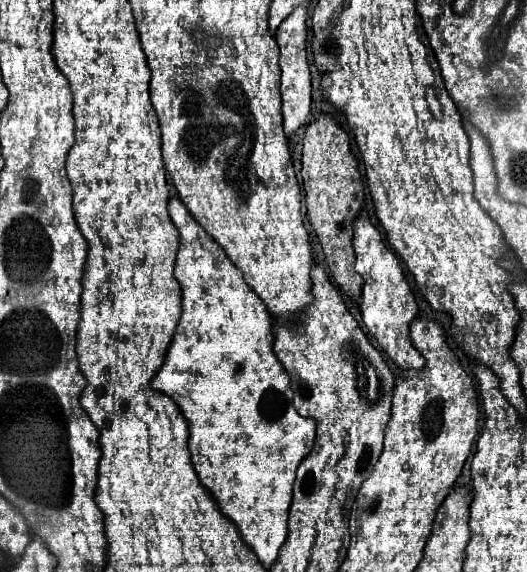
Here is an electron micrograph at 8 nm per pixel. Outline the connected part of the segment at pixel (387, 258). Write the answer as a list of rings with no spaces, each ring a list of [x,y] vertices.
[[[365,210],[353,222],[353,248],[355,248],[355,256],[357,256],[355,270],[363,276],[359,308],[361,308],[367,330],[377,338],[383,352],[387,352],[401,370],[409,370],[409,368],[421,370],[421,366],[425,366],[425,360],[413,348],[413,344],[409,340],[409,324],[417,316],[415,296],[403,276],[399,258],[395,256],[395,252],[391,252],[383,244],[379,230],[371,224]]]

